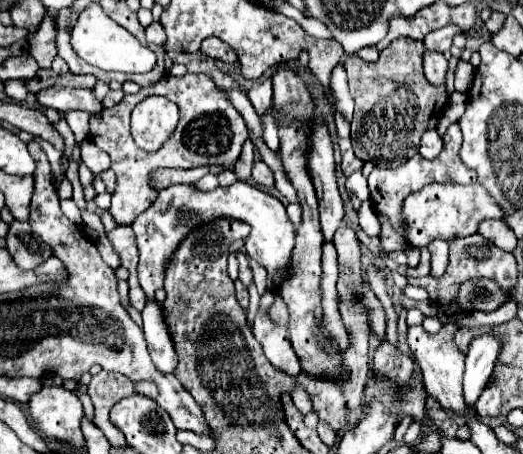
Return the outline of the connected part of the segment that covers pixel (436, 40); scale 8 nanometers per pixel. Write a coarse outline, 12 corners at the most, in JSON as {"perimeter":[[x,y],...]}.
{"perimeter":[[445,25],[427,35],[425,49],[445,53],[453,37],[461,33],[457,25]]}

